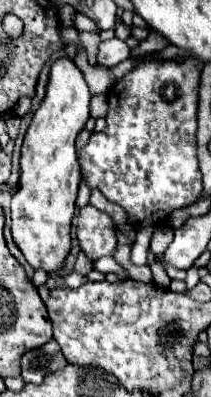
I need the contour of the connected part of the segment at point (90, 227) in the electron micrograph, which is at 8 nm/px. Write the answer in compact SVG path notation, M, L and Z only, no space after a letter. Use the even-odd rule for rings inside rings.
M91 205L79 211L77 239L83 253L87 253L91 261L97 261L99 257L105 257L105 255L113 255L117 247L113 221L105 213L93 209Z

